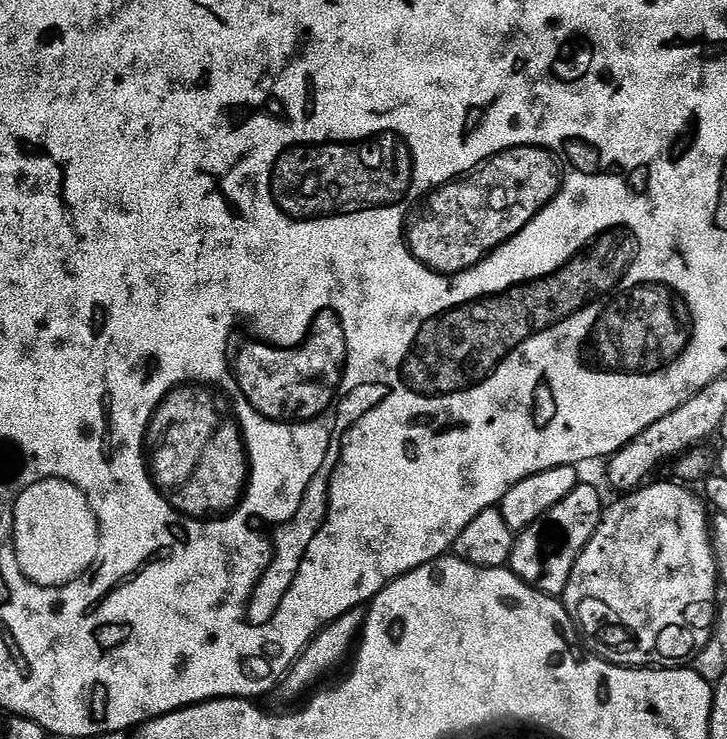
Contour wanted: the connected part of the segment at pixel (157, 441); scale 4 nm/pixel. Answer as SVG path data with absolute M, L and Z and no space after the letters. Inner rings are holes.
M180 380L152 404L144 436L140 436L140 464L144 464L144 476L148 476L152 492L168 504L176 524L228 524L236 512L242 511L242 502L252 496L250 485L258 482L258 458L246 447L239 412L236 396L216 380Z

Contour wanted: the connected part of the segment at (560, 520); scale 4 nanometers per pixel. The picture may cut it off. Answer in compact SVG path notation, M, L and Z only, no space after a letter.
M587 482L577 484L570 494L566 494L566 498L562 498L562 502L558 502L558 506L546 510L542 518L515 537L510 571L542 594L563 597L570 574L590 538L594 538L605 507L605 501L600 501L600 492L594 485Z

